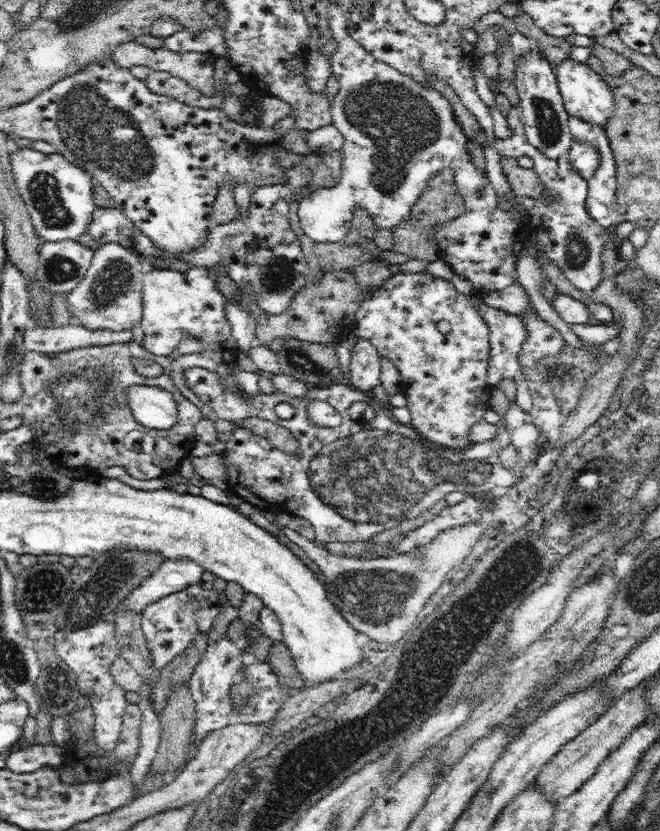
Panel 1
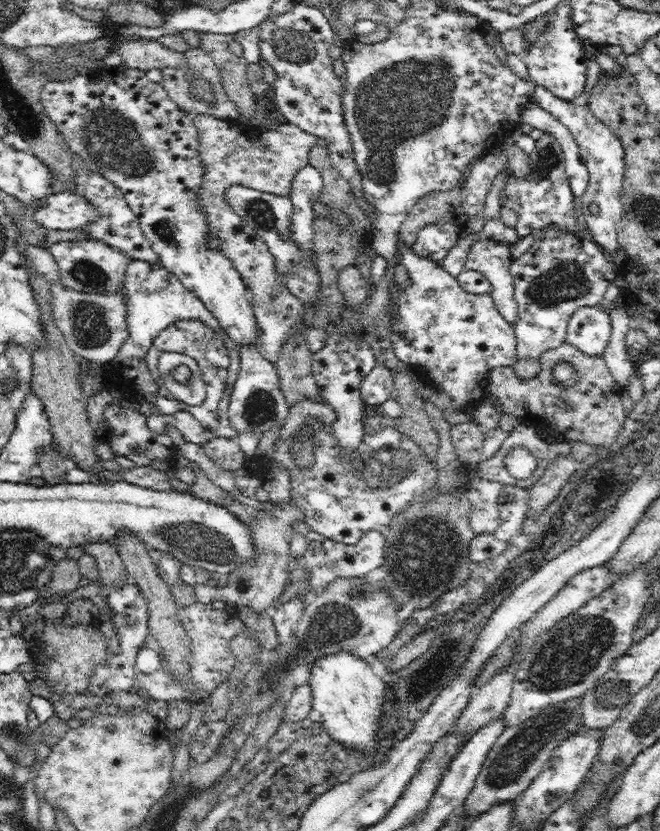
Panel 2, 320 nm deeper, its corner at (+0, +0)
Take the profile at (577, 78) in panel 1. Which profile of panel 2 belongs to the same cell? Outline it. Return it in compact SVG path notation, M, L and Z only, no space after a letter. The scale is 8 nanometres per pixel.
M560 6L560 8L556 7L552 10L548 14L546 28L529 47L522 60L526 64L530 79L547 88L555 97L576 102L576 98L580 98L586 86L589 54L586 50L586 43L575 32L571 7Z

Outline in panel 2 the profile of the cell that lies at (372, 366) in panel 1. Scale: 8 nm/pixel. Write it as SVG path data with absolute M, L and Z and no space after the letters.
M375 364L361 380L359 388L362 400L367 404L382 404L391 397L393 390L393 372L386 365Z

